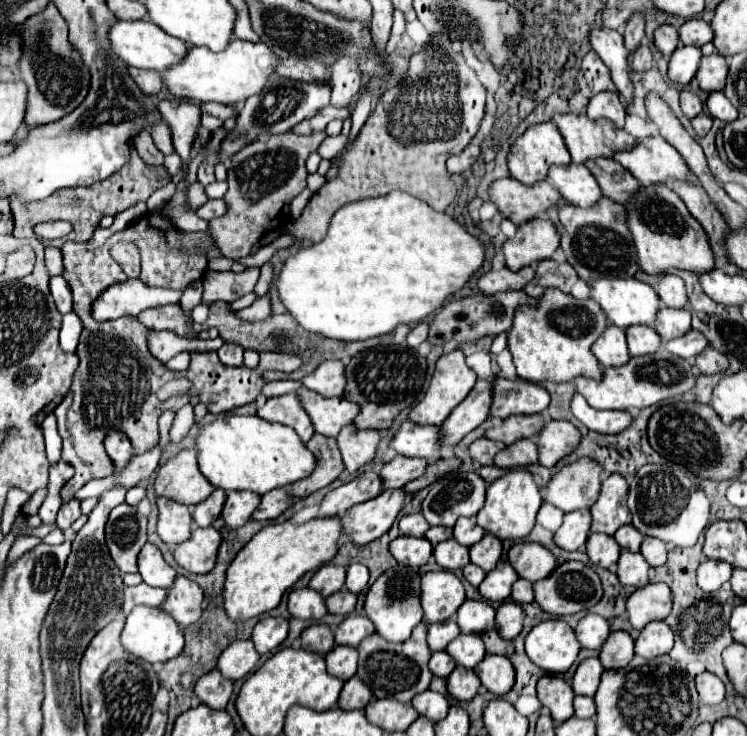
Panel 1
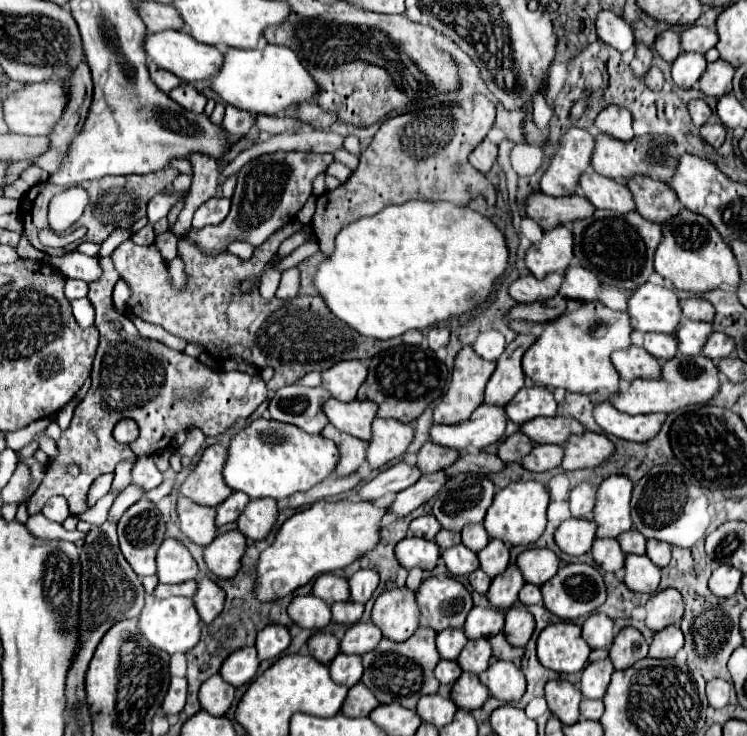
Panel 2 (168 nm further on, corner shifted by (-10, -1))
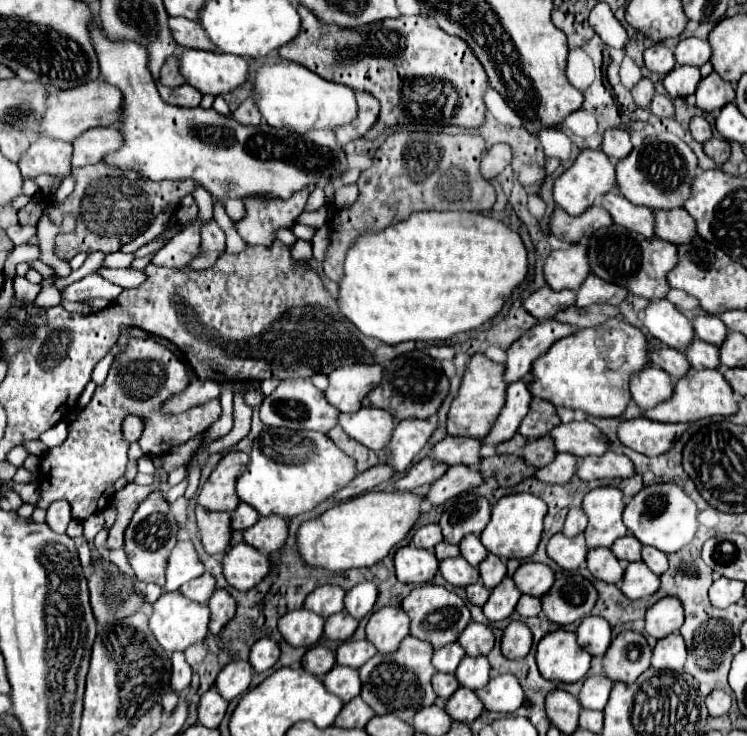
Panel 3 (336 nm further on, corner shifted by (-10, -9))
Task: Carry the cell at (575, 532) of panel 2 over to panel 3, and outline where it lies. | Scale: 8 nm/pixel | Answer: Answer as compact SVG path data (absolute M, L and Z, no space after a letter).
M557 533L549 539L547 543L547 555L551 561L555 561L561 569L575 571L581 567L581 563L587 557L587 545L585 545L585 535L577 537L565 537L563 533Z

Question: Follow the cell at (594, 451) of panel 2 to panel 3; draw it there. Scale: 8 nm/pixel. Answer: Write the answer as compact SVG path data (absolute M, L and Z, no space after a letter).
M607 451L601 457L589 455L579 459L579 469L575 473L583 481L593 481L593 479L627 479L635 475L635 465L629 457L623 453L613 453Z

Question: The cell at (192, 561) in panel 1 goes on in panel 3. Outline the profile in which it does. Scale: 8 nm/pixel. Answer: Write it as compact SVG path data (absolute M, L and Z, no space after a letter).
M247 543L235 545L223 557L225 579L239 591L249 591L255 587L255 583L259 583L259 579L263 579L269 569L271 559Z

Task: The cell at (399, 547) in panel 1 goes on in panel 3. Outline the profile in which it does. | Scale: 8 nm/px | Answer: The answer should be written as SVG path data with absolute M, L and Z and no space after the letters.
M415 545L399 547L395 553L395 573L401 583L427 583L437 573L439 561L433 551L417 549Z

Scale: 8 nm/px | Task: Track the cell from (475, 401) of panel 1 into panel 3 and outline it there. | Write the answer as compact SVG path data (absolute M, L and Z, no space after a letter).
M555 319L537 323L535 327L531 327L507 351L505 381L515 383L521 377L525 377L531 371L533 361L539 359L541 355L545 355L555 341L559 341L561 337L573 335L577 331L579 331L577 327L571 327L569 323L557 323Z

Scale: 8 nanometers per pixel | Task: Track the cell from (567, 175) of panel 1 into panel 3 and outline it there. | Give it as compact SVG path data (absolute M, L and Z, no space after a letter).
M617 193L603 195L601 205L611 213L617 225L627 227L647 239L655 235L655 213L651 209L633 205L629 199L623 199L623 195L617 195Z

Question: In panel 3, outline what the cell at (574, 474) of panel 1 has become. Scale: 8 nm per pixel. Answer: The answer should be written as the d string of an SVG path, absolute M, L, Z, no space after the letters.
M571 507L569 515L565 519L565 527L563 527L563 535L567 537L575 537L579 533L583 533L587 527L587 517L583 513L581 507Z

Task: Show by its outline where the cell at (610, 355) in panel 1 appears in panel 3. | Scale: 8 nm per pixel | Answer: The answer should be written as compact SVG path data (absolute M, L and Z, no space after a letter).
M649 365L631 379L631 397L643 411L657 407L659 403L671 399L671 395L673 381L661 367Z

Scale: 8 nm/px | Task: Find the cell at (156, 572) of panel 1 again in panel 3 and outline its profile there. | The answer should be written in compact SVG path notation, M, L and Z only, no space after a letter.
M179 541L169 557L167 567L167 585L165 591L177 591L181 585L189 583L191 579L197 579L205 573L203 563L199 561L199 555L191 541Z

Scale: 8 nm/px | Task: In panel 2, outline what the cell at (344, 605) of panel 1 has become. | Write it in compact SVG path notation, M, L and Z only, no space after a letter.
M343 601L343 603L335 603L331 607L333 611L333 621L335 623L345 623L345 625L353 625L361 619L363 615L363 605L355 603L355 601Z

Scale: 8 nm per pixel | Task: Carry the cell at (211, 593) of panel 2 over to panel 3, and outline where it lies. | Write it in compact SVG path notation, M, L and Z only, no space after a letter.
M217 589L215 595L211 597L211 601L207 605L211 609L209 631L213 635L217 635L227 625L227 621L231 621L233 615L235 615L235 599L229 595L229 591Z

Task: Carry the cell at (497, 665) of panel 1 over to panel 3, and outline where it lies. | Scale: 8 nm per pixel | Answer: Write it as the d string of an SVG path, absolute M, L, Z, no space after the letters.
M497 675L483 689L475 691L487 711L513 713L523 705L523 689L515 675Z

